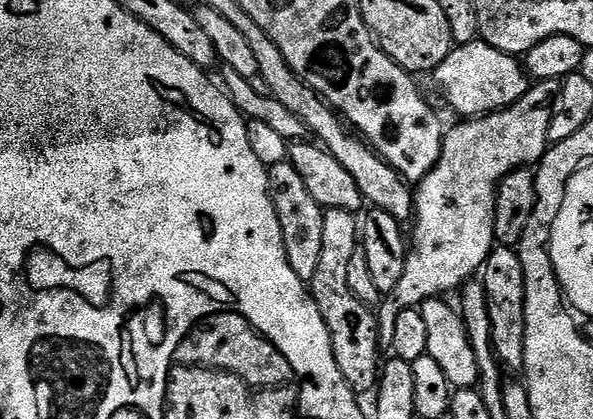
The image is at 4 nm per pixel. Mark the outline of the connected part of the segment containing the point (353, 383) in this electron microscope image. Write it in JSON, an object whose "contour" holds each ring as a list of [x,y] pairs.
{"contour":[[[343,209],[325,210],[324,248],[320,251],[320,267],[316,267],[316,275],[308,282],[308,288],[330,332],[332,351],[336,355],[340,375],[344,375],[344,379],[355,394],[363,395],[362,393],[373,394],[378,387],[380,342],[375,310],[360,299],[356,299],[356,295],[352,295],[352,287],[348,287],[348,271],[352,255],[356,255],[356,251],[360,248],[358,219],[355,214]]]}

